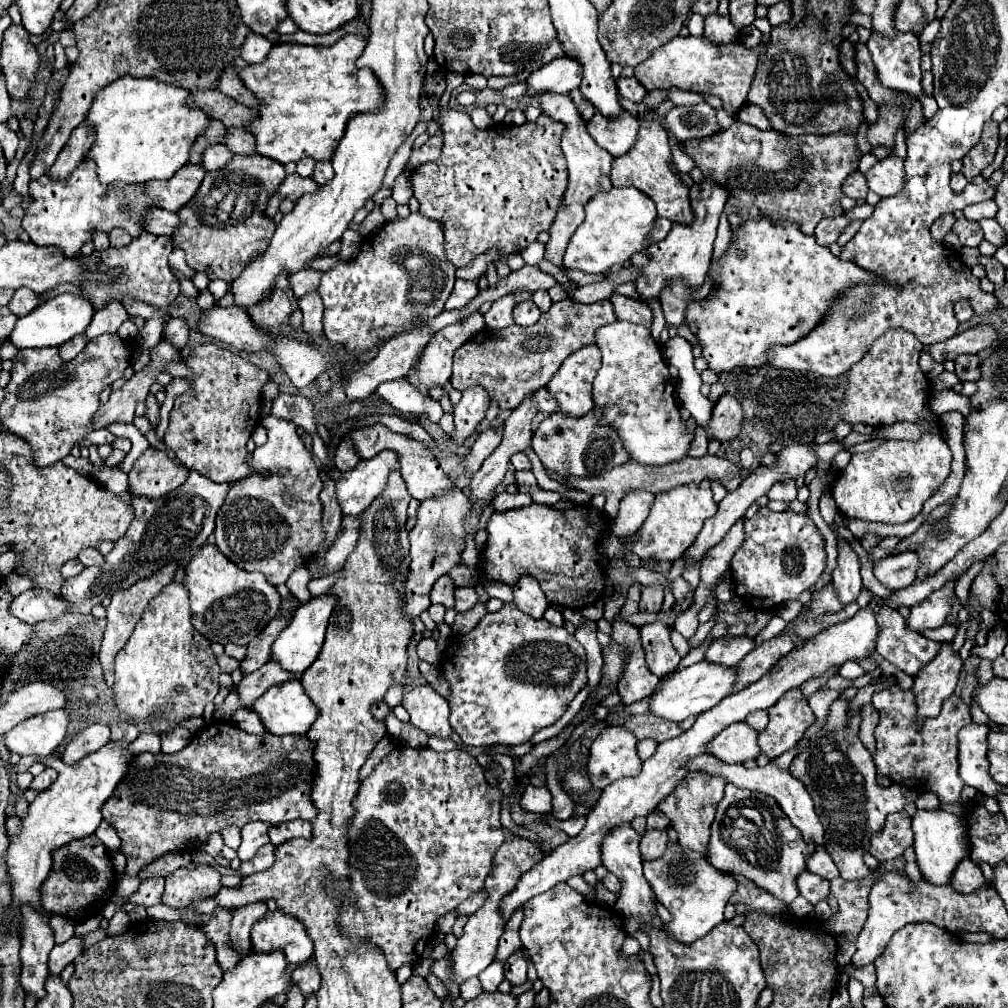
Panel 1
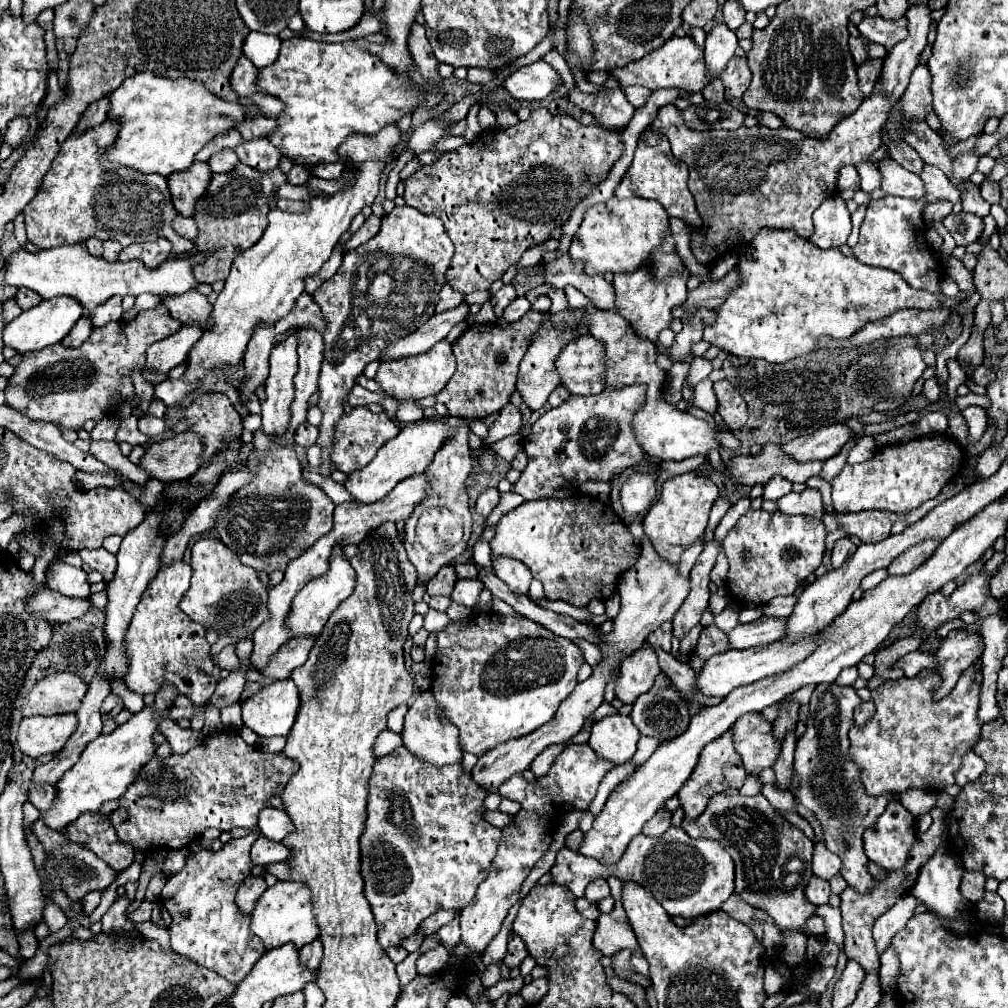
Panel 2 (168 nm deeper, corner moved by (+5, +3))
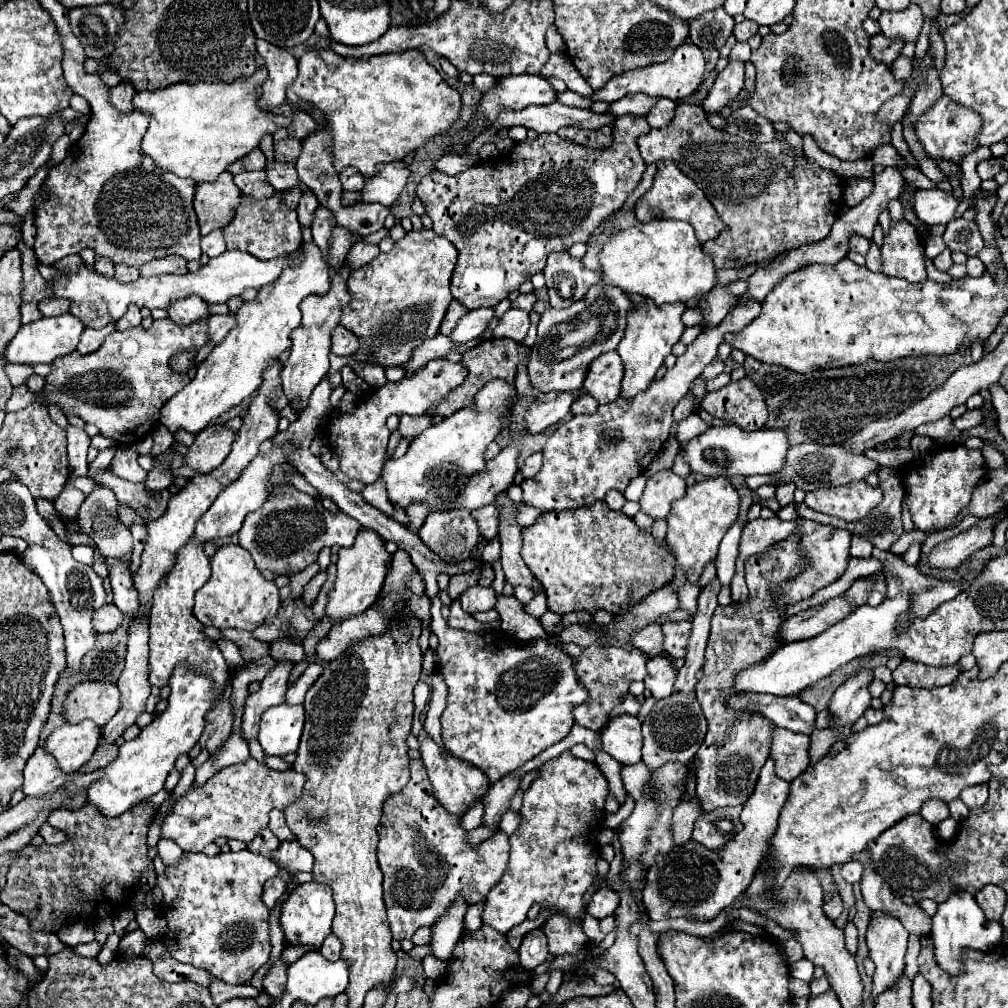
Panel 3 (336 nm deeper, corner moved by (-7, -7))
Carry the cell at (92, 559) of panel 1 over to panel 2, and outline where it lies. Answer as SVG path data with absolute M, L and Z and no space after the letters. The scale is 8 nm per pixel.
M100 547L100 549L92 549L92 551L82 549L82 551L80 551L80 557L82 557L82 561L84 561L90 569L100 571L100 573L104 575L106 583L112 579L112 573L116 571L116 555L112 555L112 553L108 553L106 549Z

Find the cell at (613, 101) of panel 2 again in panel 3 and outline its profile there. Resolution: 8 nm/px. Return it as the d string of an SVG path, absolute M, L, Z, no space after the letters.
M636 93L636 95L628 95L620 101L614 101L610 103L610 111L614 117L620 117L620 115L648 115L648 111L658 103L660 97L650 97L650 95L644 95L644 93Z

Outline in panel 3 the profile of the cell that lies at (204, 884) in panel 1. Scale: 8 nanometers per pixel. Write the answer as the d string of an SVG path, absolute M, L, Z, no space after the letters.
M248 849L218 853L214 857L204 853L182 853L176 865L168 865L162 875L156 875L156 887L160 887L164 895L162 917L168 923L168 931L160 937L166 953L180 963L192 963L210 971L224 983L248 983L254 971L270 959L270 909L262 901L262 887L272 875L278 875L278 871L272 859Z

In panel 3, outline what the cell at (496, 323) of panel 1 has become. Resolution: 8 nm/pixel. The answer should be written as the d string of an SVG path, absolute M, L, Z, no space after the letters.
M520 293L518 299L512 301L512 307L516 307L516 309L524 309L524 311L532 311L534 303L536 303L536 295L534 295L534 293L526 293L526 295Z

